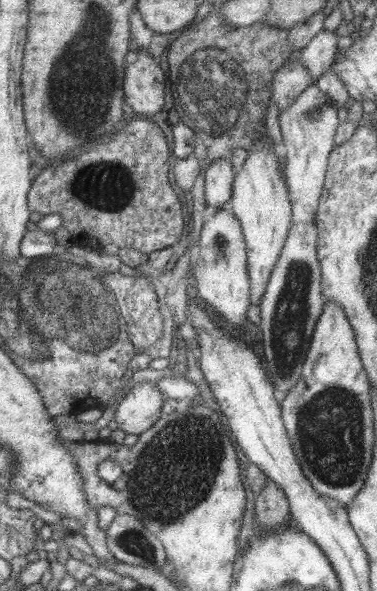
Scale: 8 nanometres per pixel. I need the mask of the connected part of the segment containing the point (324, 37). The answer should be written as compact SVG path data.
M324 28L302 49L301 59L314 84L318 77L332 69L337 55L337 34Z

